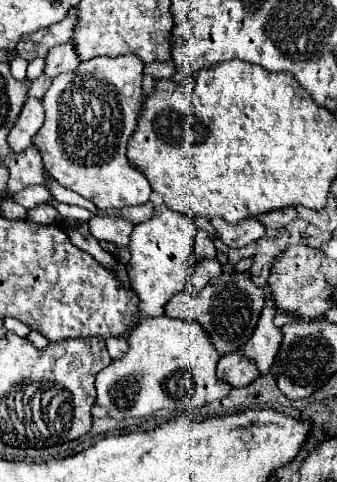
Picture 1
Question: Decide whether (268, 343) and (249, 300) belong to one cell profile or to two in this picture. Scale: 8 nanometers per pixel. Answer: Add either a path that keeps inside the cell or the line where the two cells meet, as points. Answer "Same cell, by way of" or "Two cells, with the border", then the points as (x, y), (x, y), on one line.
Two cells, with the border (242, 349), (244, 348), (244, 345), (247, 344), (247, 342), (251, 339), (252, 333), (255, 331), (261, 312), (264, 310), (266, 299)

